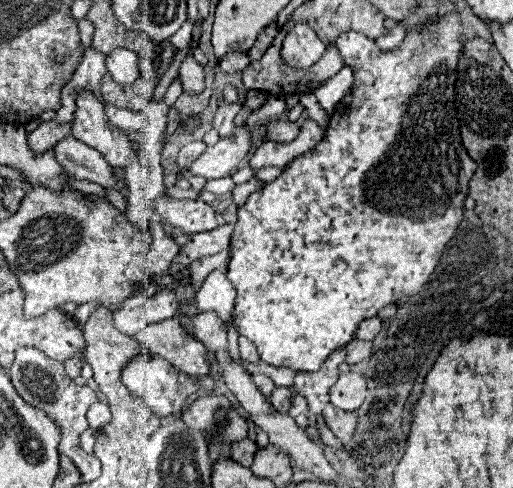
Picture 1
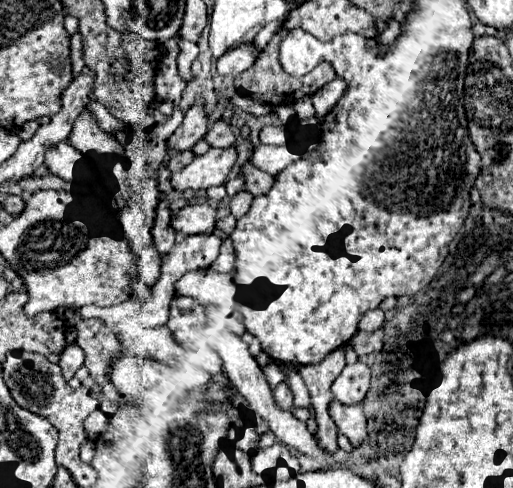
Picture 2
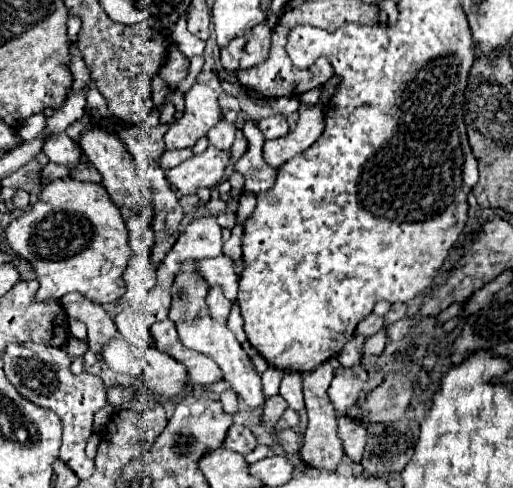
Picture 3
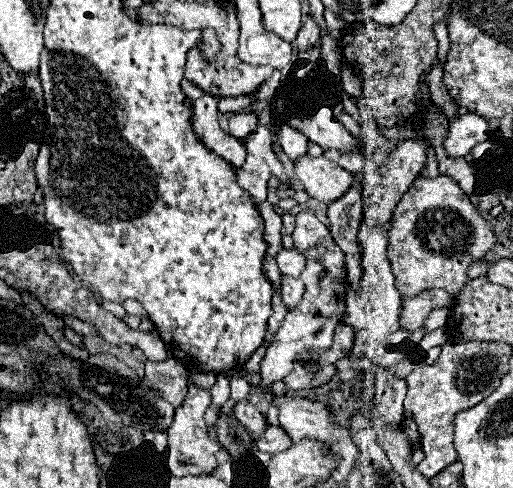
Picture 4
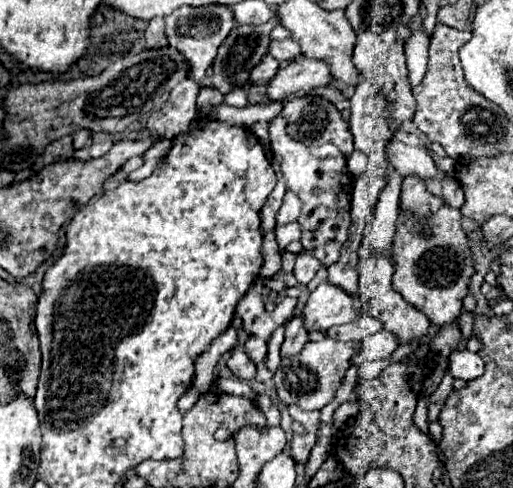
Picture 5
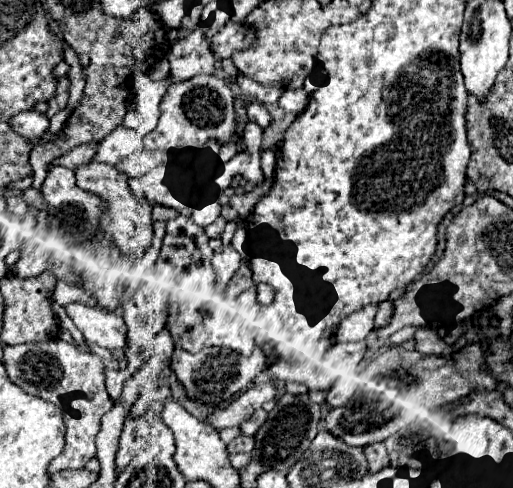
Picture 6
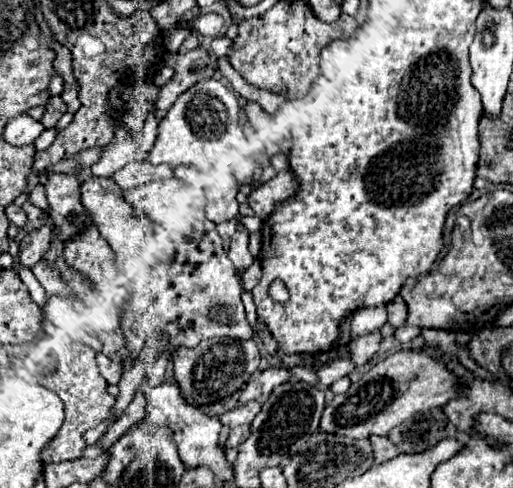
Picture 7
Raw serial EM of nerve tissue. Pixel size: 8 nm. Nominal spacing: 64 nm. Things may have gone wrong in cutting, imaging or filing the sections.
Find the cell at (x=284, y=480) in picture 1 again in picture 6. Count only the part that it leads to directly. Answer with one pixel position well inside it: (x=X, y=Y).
(x=274, y=483)

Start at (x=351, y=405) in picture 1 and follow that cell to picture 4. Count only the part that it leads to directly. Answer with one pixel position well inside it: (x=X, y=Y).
(x=171, y=377)

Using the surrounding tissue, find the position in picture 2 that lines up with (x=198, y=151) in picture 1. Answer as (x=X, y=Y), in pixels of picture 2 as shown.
(x=194, y=157)

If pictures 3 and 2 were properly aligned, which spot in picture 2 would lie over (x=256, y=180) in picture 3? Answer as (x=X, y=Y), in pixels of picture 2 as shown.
(x=252, y=186)

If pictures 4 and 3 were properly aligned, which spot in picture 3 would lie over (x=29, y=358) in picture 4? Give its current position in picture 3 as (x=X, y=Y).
(x=483, y=358)

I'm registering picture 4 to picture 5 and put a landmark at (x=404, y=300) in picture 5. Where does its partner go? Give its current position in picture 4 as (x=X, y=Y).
(x=405, y=193)

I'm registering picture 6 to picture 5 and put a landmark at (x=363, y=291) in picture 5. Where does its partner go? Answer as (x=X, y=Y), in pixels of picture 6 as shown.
(x=143, y=197)

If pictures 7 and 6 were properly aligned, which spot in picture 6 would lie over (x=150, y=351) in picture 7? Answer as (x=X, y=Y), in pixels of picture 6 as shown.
(x=150, y=360)

